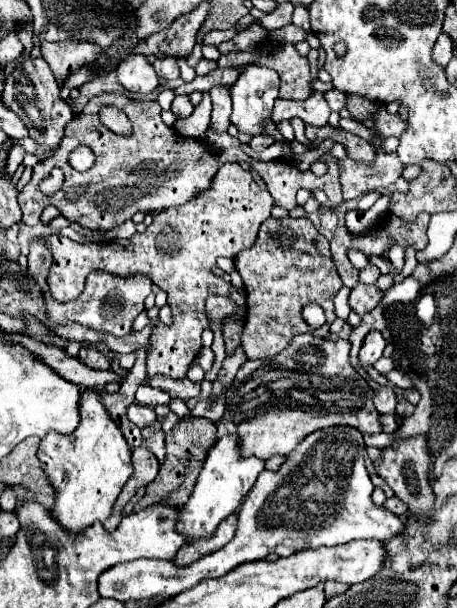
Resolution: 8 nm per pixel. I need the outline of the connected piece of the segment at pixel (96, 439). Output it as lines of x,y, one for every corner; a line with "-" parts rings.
96,390
82,392
80,424
74,432
58,436
50,432
40,444
40,462
48,482
56,490
56,500
50,508
54,520
72,536
82,534
92,522
104,522
122,492
122,486
132,476
130,448
120,428
110,420

